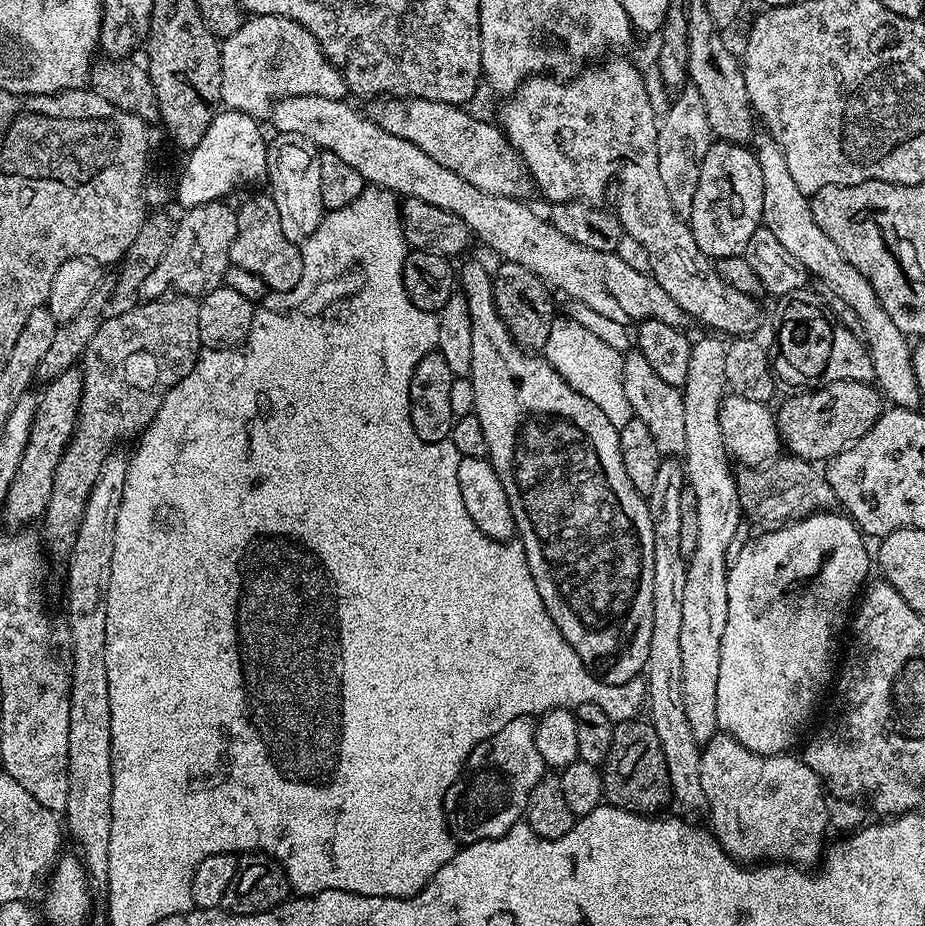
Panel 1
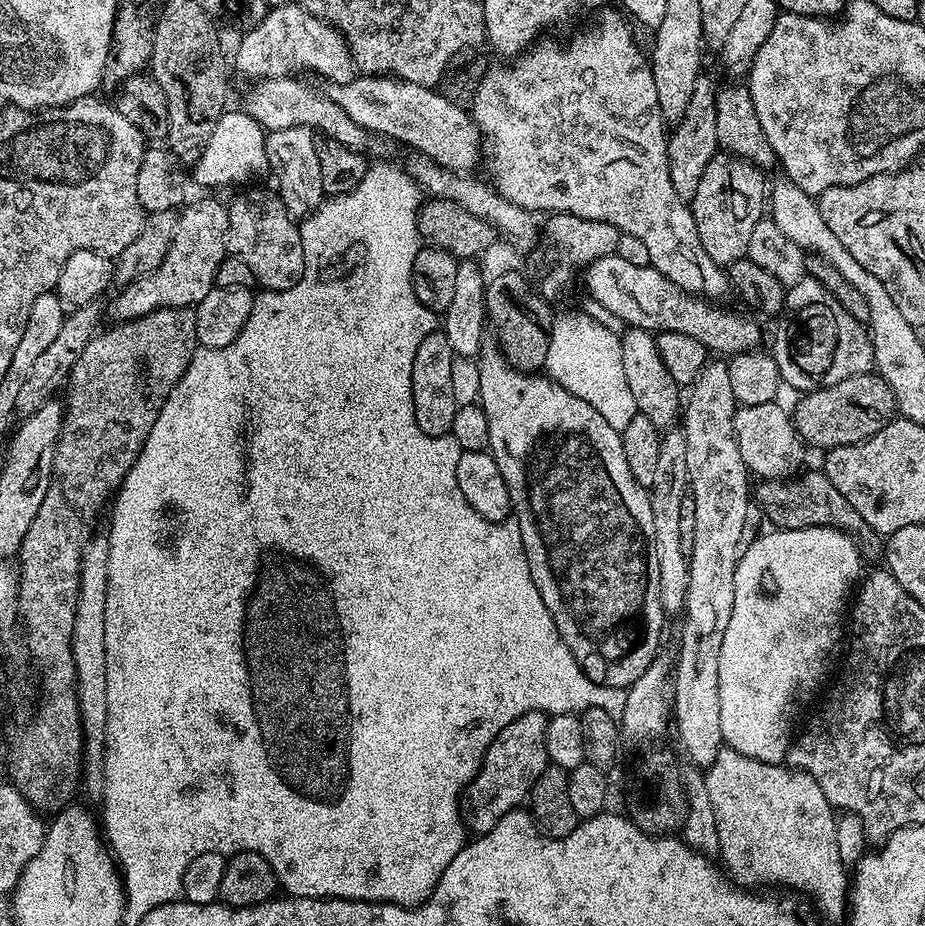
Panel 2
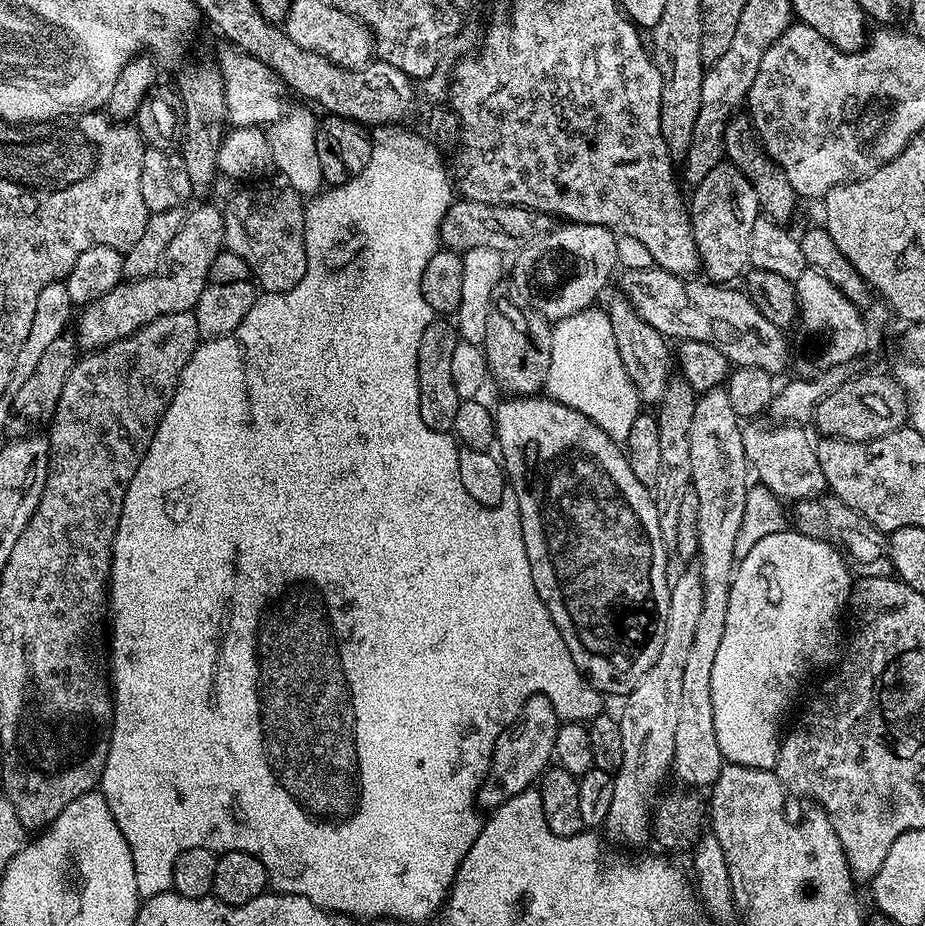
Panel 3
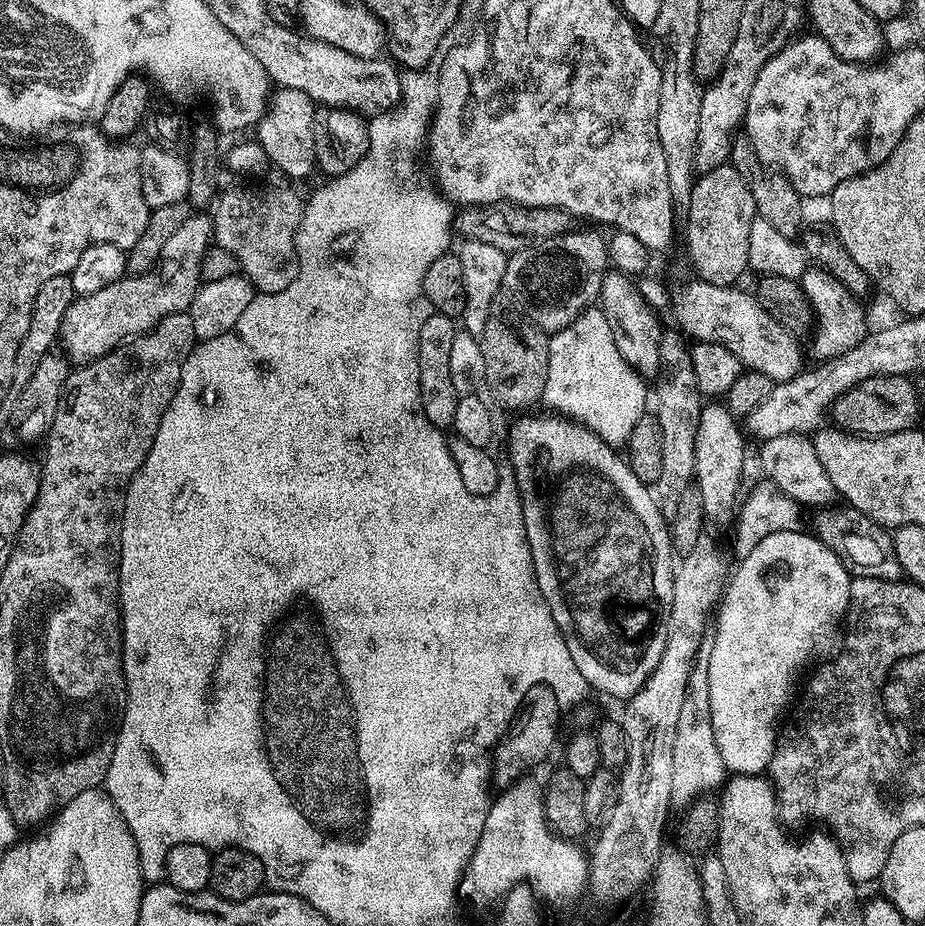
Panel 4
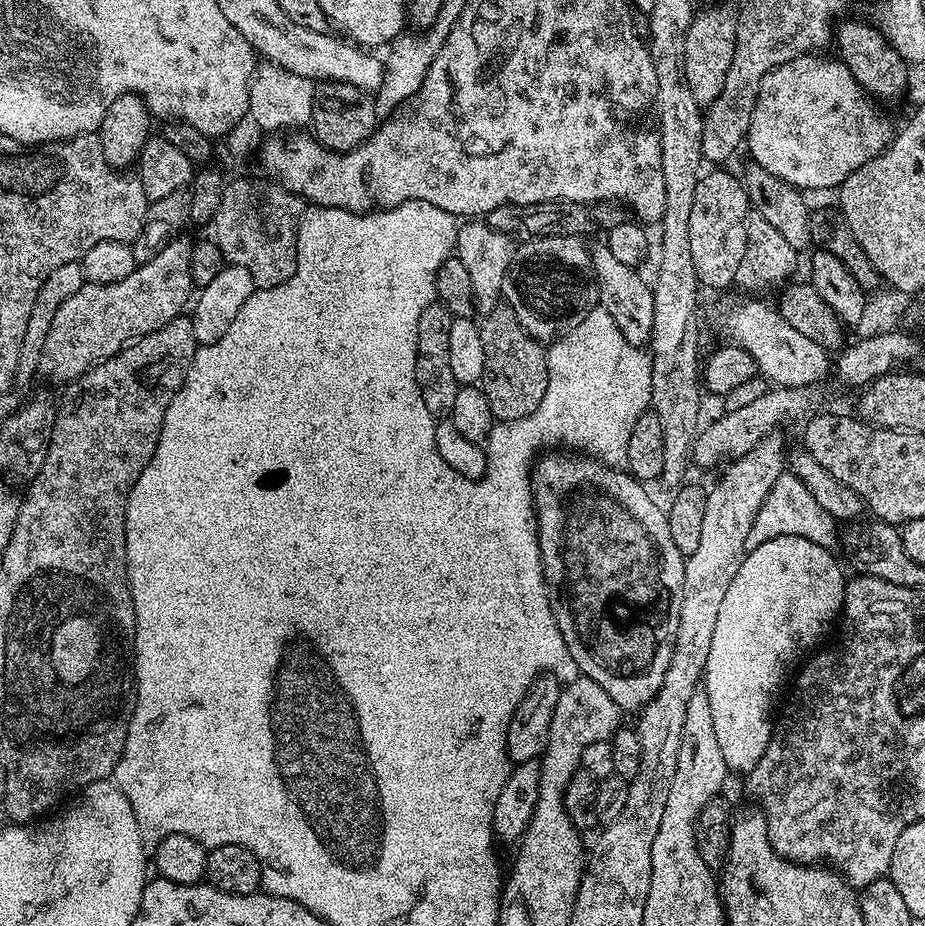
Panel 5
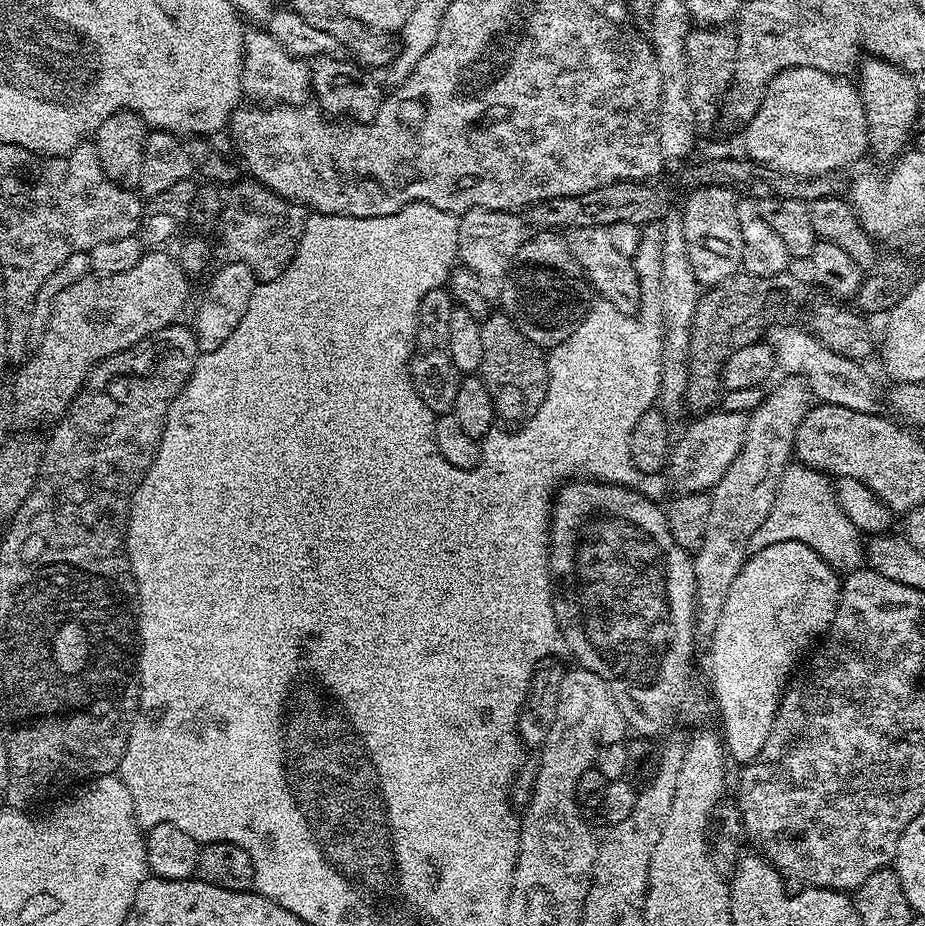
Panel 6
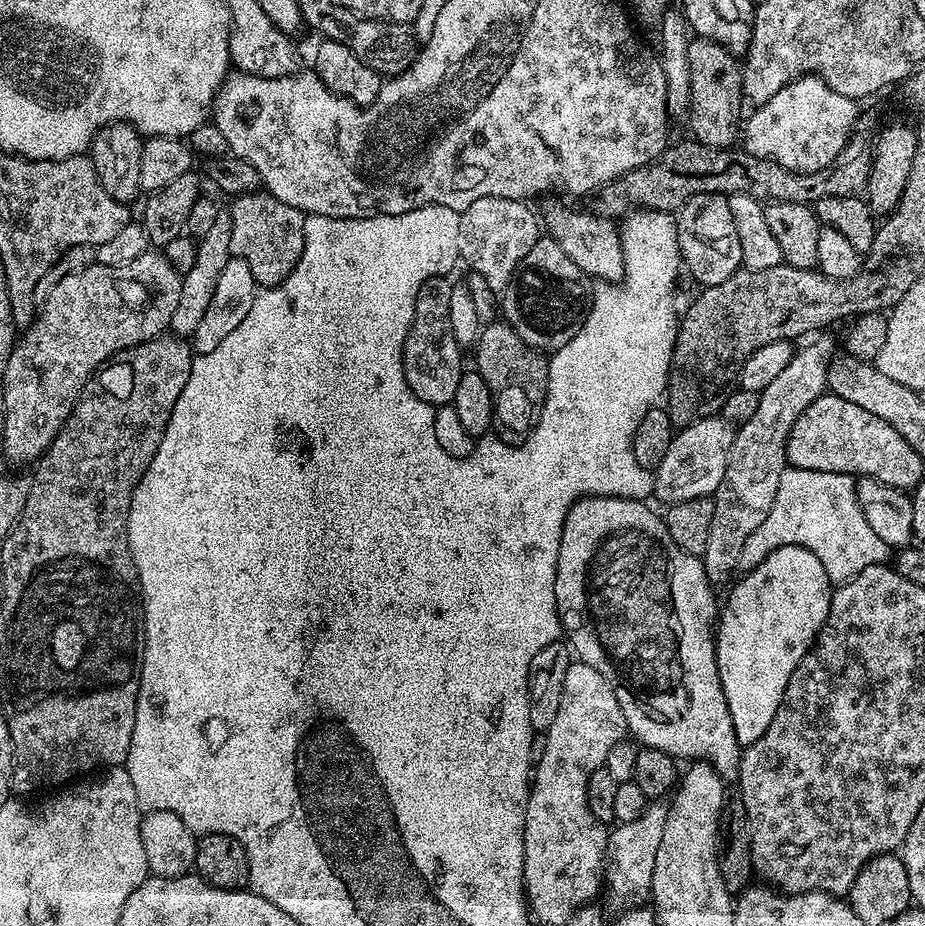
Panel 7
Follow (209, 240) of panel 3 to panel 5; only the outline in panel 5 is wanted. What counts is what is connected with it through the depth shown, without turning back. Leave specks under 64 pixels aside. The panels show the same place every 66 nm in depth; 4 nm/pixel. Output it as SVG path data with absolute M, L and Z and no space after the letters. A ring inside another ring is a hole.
M173 238L163 248L153 251L147 260L137 263L136 269L126 274L122 282L85 282L78 294L70 294L70 298L58 306L54 322L50 322L43 354L43 371L48 371L54 379L63 382L79 381L93 364L110 359L133 340L166 326L175 316L181 315L189 307L194 292L190 278L193 241L184 239Z

